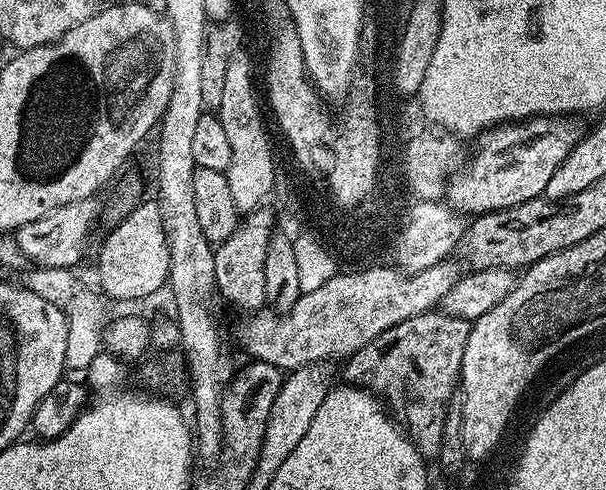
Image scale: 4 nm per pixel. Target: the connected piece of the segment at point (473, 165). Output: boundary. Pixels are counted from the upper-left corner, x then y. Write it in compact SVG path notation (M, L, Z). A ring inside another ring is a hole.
M536 115L532 119L522 119L510 123L501 123L495 127L489 127L487 131L479 132L478 138L475 140L476 148L470 151L470 154L461 162L458 170L449 178L446 184L446 202L454 211L459 211L465 217L475 217L485 215L487 211L497 211L498 209L506 209L514 205L522 205L531 199L539 199L544 195L546 185L550 185L550 177L554 177L554 173L566 161L566 157L574 149L574 145L578 145L578 141L583 139L586 134L586 127L580 124L581 120L576 117L567 115Z

